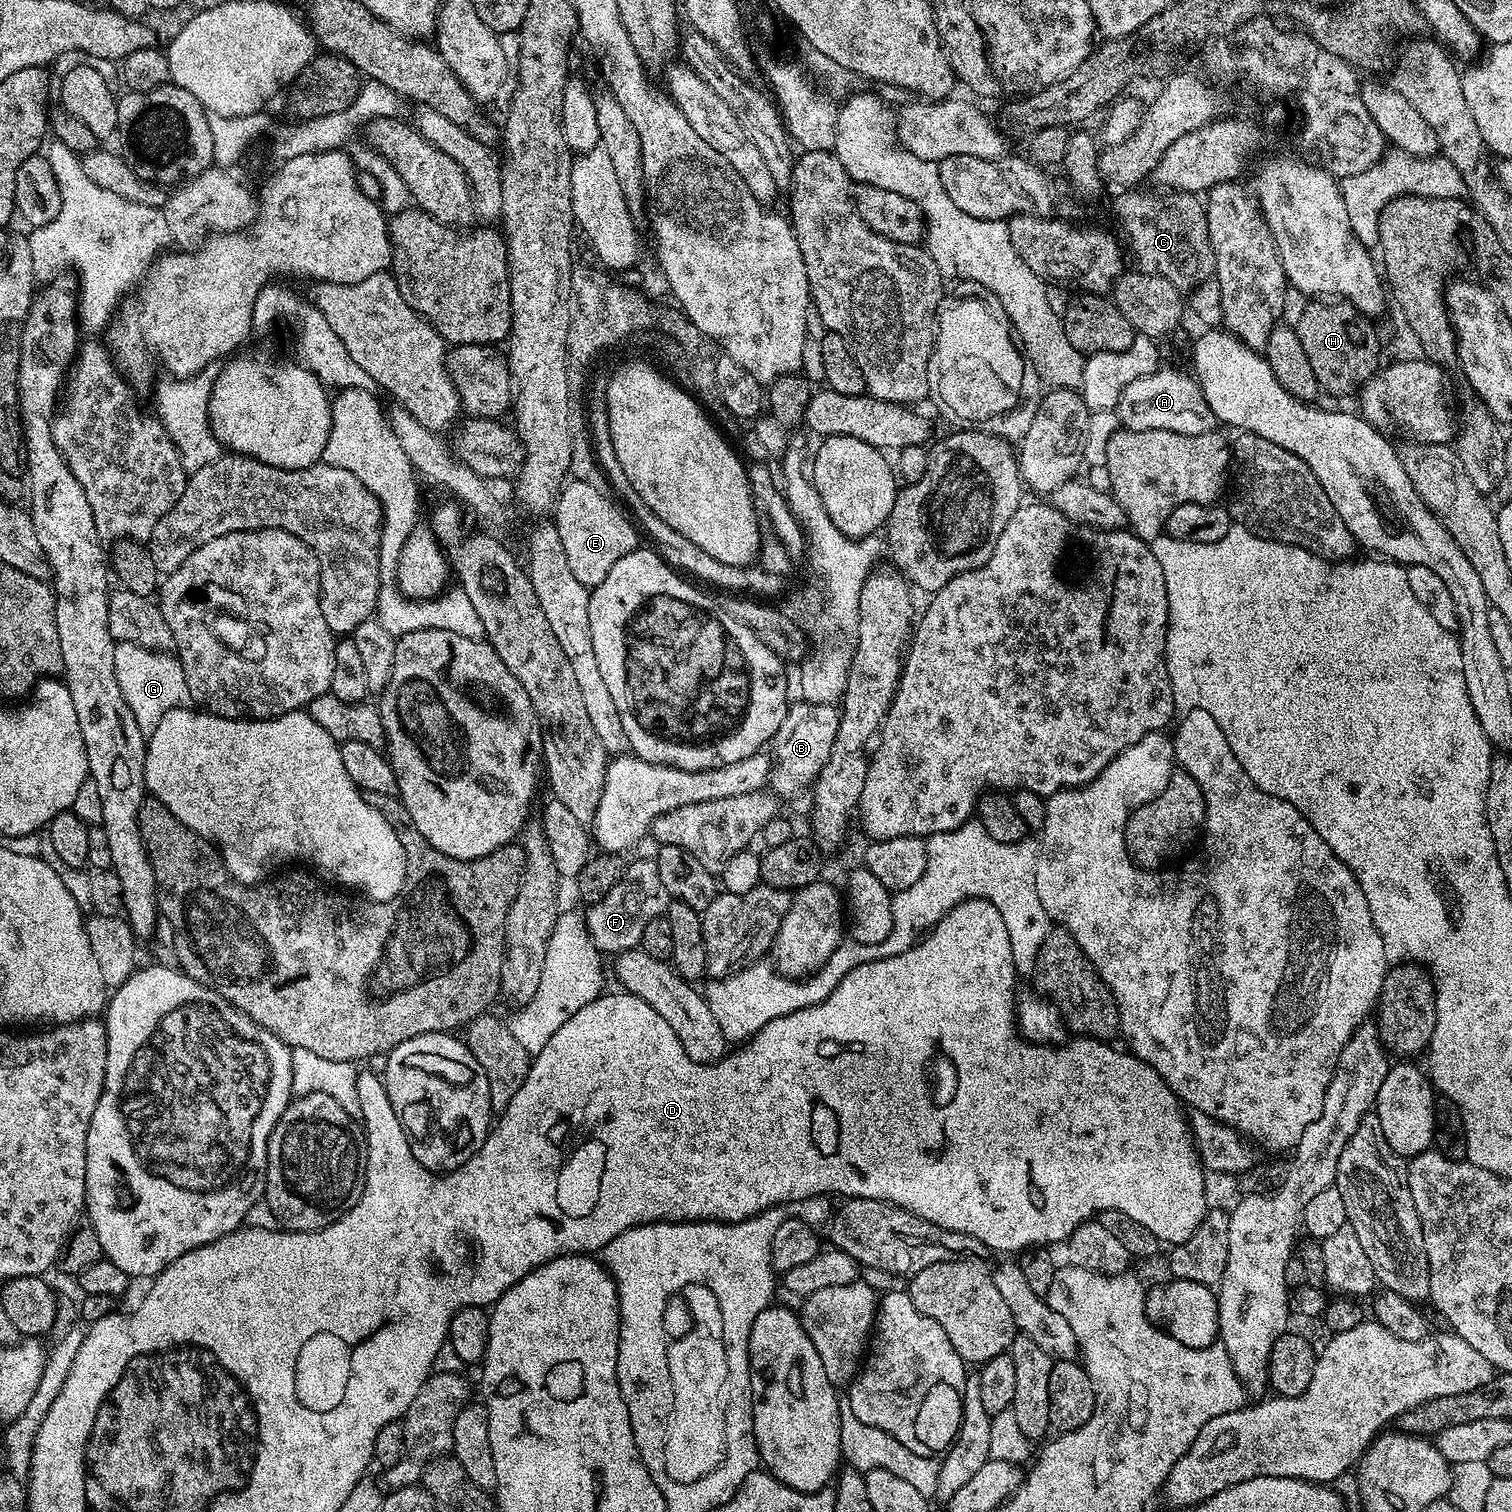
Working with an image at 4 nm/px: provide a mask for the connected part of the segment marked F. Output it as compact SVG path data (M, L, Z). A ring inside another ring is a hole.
M655 859L636 860L627 865L622 878L603 896L598 903L587 909L588 937L596 944L601 953L619 954L631 952L639 945L642 930L653 918L665 915L670 903L666 886L662 886L662 878L658 874Z

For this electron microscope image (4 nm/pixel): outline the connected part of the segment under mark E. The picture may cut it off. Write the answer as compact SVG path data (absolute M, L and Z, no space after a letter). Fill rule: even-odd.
M573 478L565 483L556 497L554 523L558 538L562 538L562 550L566 550L566 562L570 562L574 578L590 590L604 581L618 558L626 558L626 554L638 547L637 525L612 504L613 501L598 494L594 486Z

